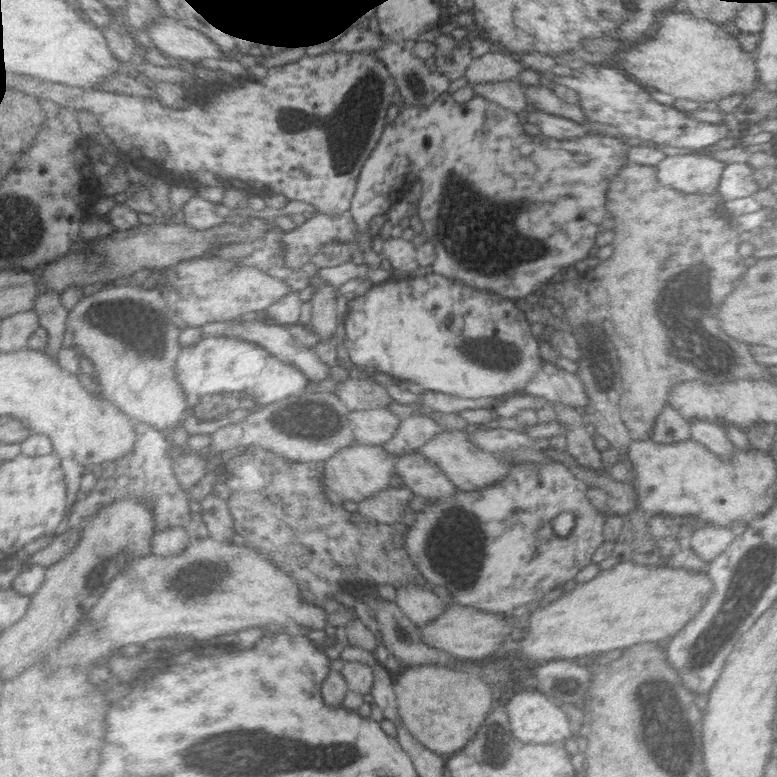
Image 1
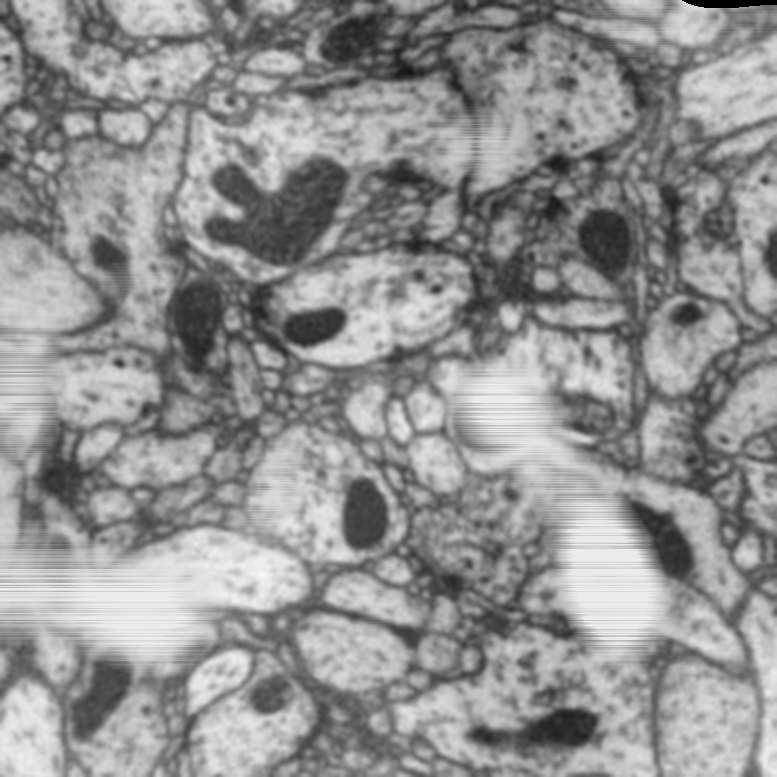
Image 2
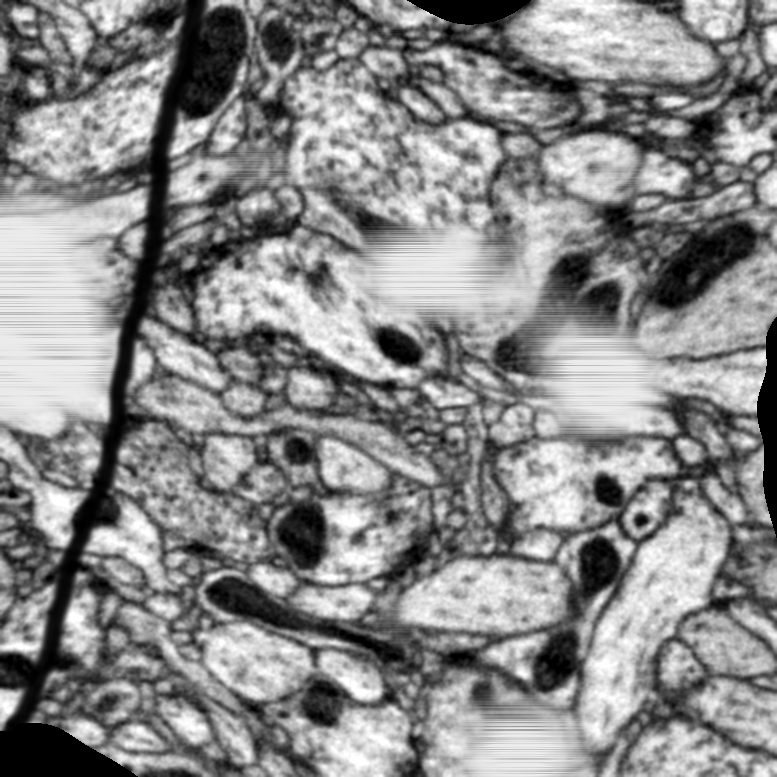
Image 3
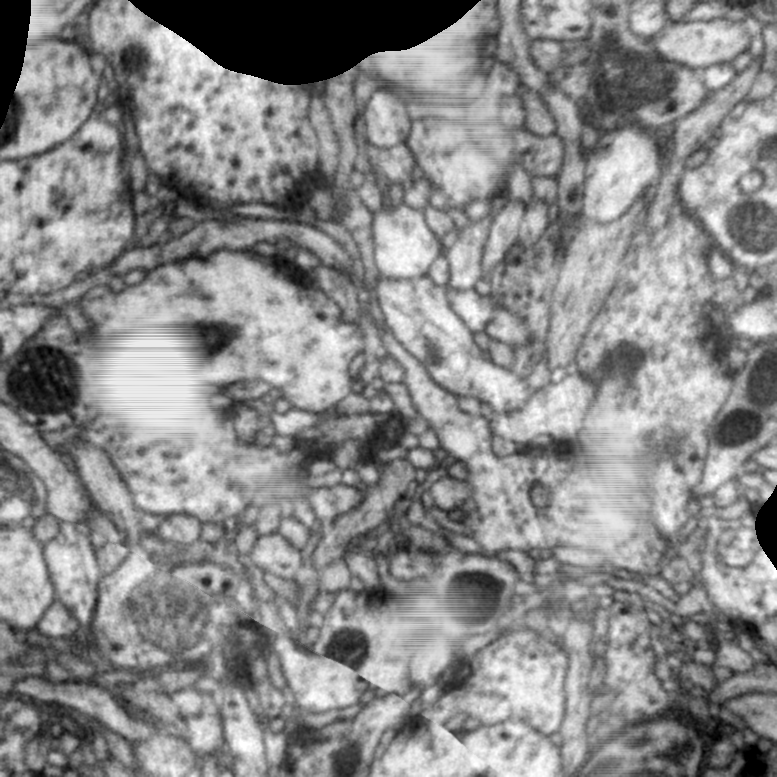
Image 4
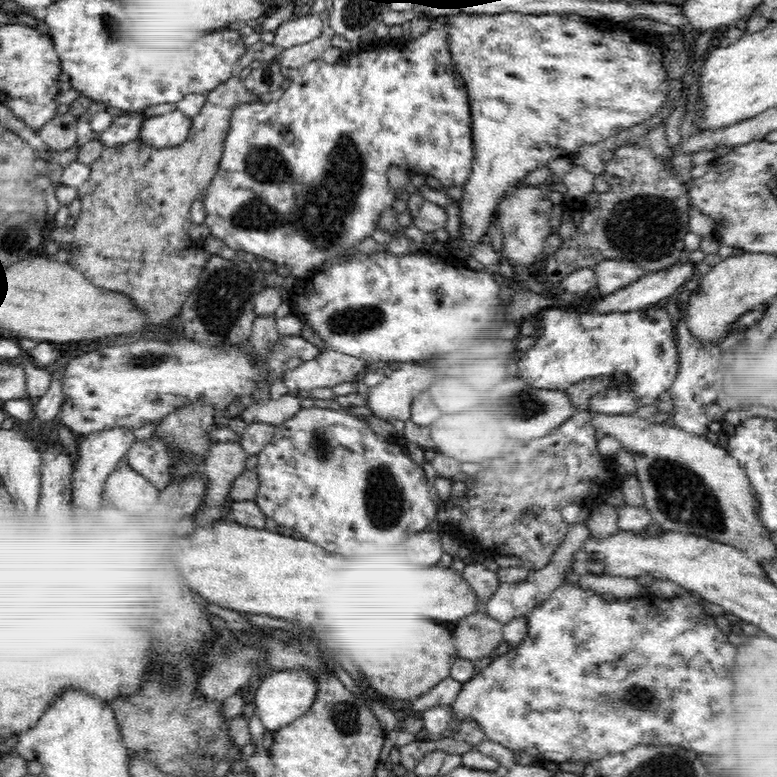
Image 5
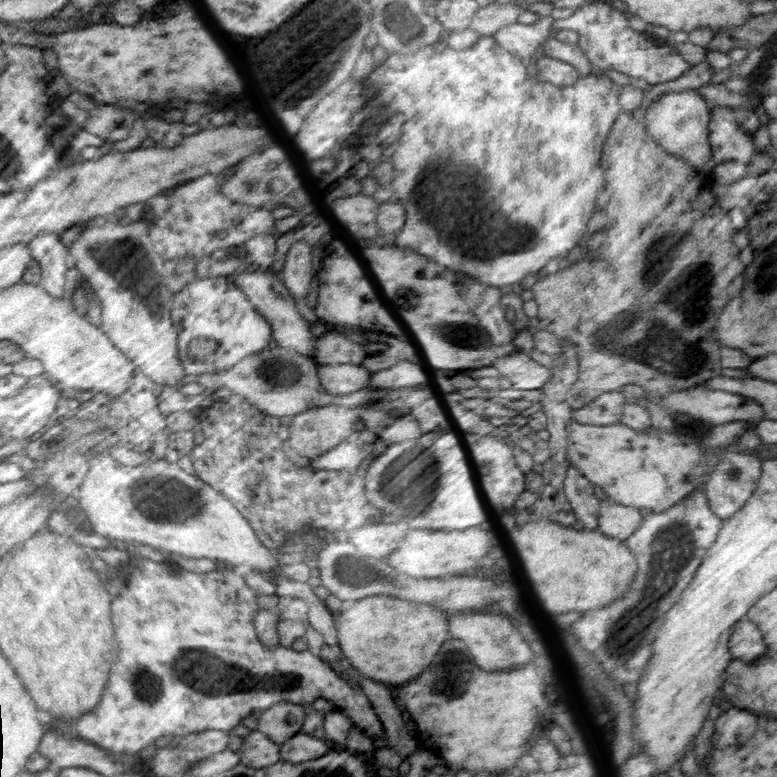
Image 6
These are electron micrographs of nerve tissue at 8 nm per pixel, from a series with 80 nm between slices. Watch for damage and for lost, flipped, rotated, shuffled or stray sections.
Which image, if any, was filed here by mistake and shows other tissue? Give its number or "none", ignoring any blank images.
4

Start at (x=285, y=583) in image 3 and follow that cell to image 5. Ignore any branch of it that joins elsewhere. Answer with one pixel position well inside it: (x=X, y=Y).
(x=425, y=550)

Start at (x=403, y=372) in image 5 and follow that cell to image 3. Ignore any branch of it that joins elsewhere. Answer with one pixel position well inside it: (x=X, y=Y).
(x=341, y=466)

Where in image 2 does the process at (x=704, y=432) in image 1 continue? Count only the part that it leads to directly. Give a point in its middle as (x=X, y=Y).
(x=93, y=446)

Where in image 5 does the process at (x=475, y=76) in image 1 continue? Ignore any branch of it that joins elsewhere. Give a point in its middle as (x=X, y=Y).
(x=308, y=29)

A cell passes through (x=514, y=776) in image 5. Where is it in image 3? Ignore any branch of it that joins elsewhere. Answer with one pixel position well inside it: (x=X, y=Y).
(x=79, y=731)

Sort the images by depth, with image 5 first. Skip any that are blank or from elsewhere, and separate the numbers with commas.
5, 2, 1, 6, 3

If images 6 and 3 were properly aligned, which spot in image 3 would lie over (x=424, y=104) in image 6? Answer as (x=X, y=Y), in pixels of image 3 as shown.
(x=300, y=113)

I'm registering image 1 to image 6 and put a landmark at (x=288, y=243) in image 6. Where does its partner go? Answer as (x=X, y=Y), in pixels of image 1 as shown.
(x=316, y=305)

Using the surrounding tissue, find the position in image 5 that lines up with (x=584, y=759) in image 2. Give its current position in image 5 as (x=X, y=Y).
(x=657, y=732)

